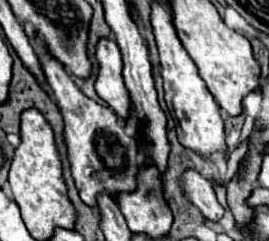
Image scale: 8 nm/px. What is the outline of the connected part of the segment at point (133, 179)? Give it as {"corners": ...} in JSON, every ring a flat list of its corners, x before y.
{"corners":[[39,39,33,41,33,49,43,65,47,85,53,91,53,97,59,105,59,111,65,119,65,139,67,139,67,153,71,161,71,171,75,177,75,185,79,189,79,197,85,205,93,207,99,213,97,197,101,193,107,193,111,197,119,193,133,193,137,189,137,171,139,171,139,159,135,145,137,141,125,133,123,125,119,125,117,115,93,99,85,97,73,83,73,79,67,75,67,71,47,55,47,49,43,49,43,43]]}

